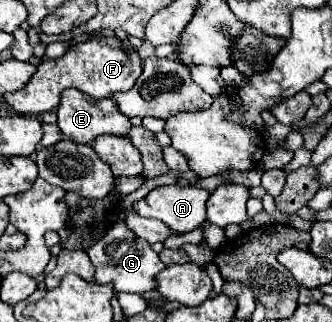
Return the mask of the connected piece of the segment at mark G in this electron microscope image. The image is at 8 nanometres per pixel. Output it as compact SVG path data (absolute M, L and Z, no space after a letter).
M124 221L112 225L102 241L88 249L88 257L96 267L96 283L112 283L114 291L126 293L146 293L156 289L156 275L166 267L158 253L140 237L134 237L132 229L126 229Z

